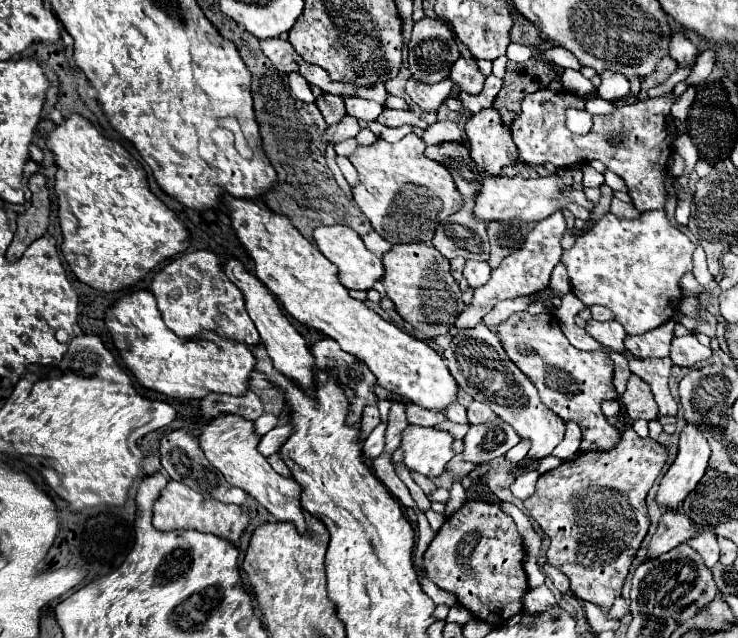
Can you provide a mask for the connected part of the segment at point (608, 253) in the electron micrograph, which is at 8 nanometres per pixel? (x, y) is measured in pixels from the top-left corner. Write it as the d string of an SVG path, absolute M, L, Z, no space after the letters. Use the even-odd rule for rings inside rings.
M663 210L643 212L635 220L621 220L609 212L601 220L597 220L589 232L577 236L571 250L563 250L561 262L567 266L573 294L585 306L605 306L615 314L615 320L625 328L627 334L643 334L675 316L677 302L681 298L679 278L685 272L693 270L693 250L695 244L667 220Z

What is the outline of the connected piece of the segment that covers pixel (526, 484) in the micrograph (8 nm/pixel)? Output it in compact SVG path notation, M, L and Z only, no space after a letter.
M527 472L527 474L519 476L519 478L511 484L511 492L513 492L517 498L525 500L525 498L529 498L529 496L535 492L535 480L537 480L537 472Z

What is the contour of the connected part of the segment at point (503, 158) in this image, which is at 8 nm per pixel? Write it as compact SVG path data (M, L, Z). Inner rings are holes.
M487 108L473 114L465 124L465 132L473 162L489 176L501 176L505 166L519 160L511 132L501 124L497 110Z

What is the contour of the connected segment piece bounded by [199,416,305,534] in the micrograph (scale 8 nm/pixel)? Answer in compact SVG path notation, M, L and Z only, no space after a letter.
M219 416L209 420L203 434L199 436L201 448L205 452L205 458L233 484L243 488L249 496L253 496L263 508L267 508L279 522L293 522L297 532L305 532L305 520L303 510L299 504L301 498L301 486L293 478L283 478L277 474L269 462L259 454L257 442L261 438L255 434L253 422L241 418L241 416Z

